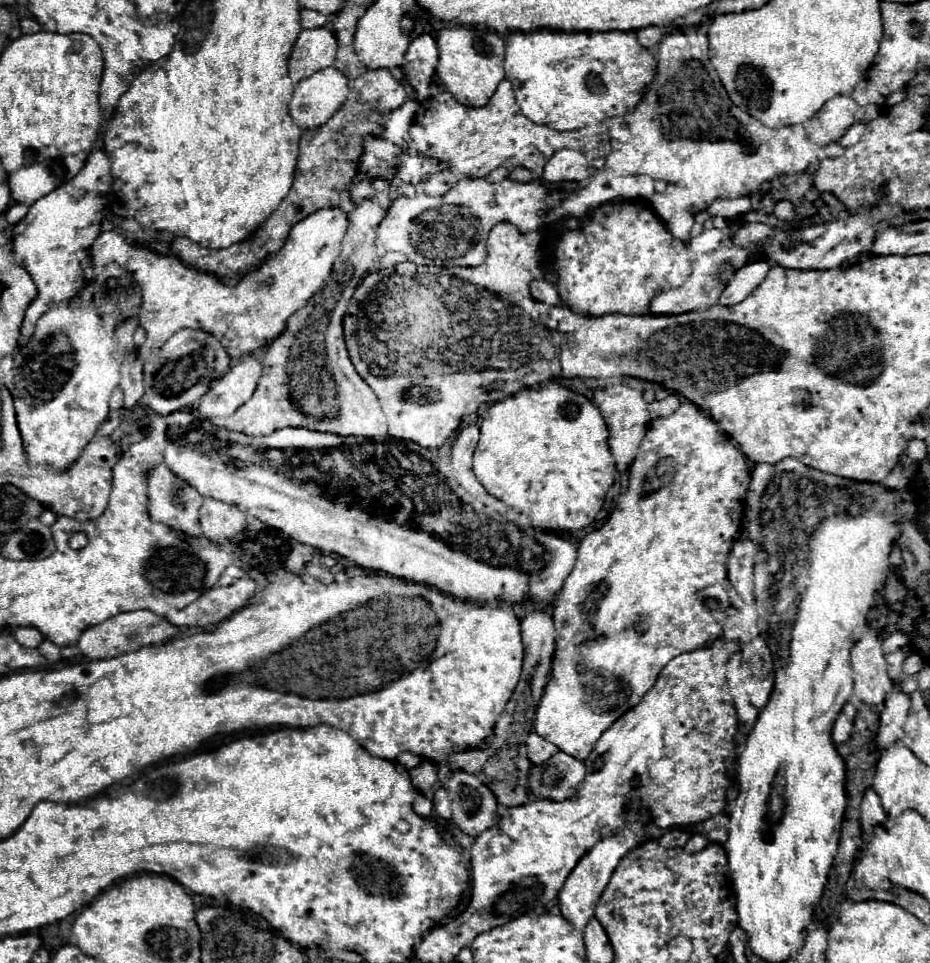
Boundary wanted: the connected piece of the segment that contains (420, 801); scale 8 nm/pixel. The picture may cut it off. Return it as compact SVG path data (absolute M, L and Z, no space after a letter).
M425 795L415 797L413 809L415 809L415 813L419 813L419 817L427 817L433 811L433 807L431 807L431 803L429 803L429 799Z

